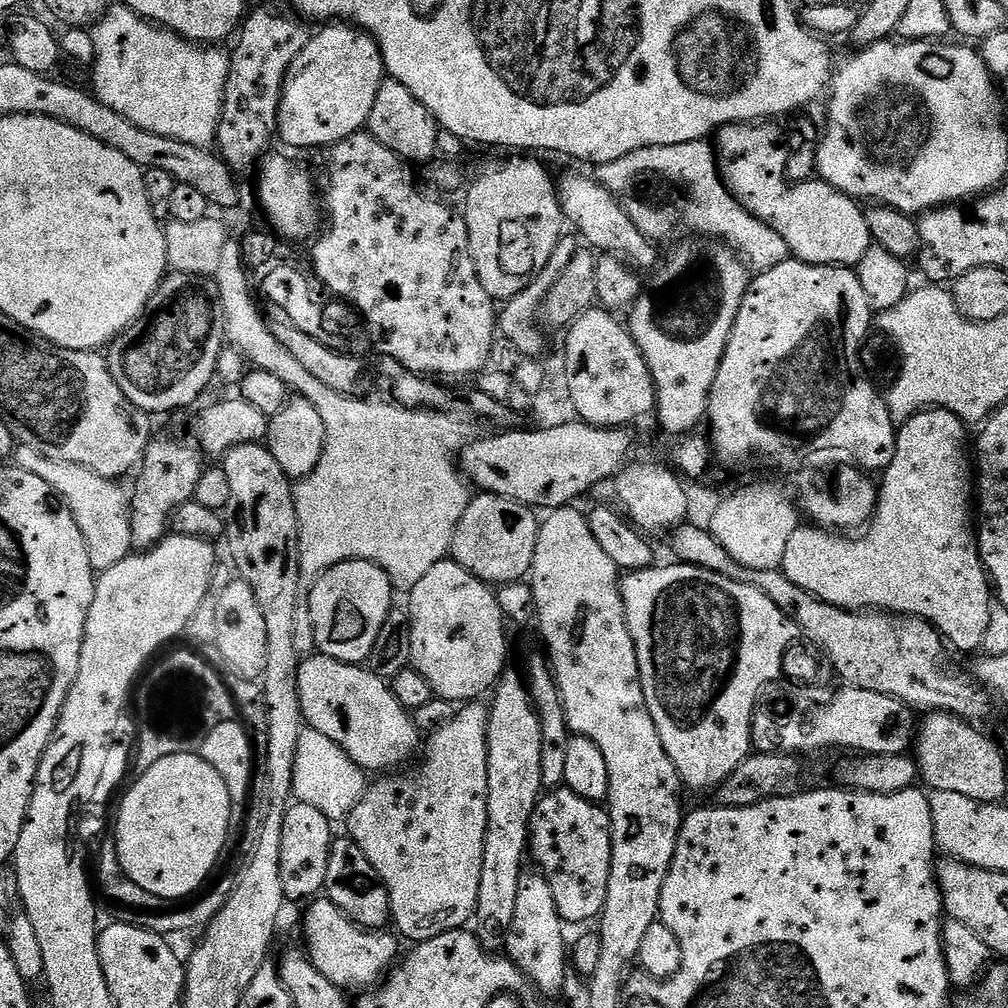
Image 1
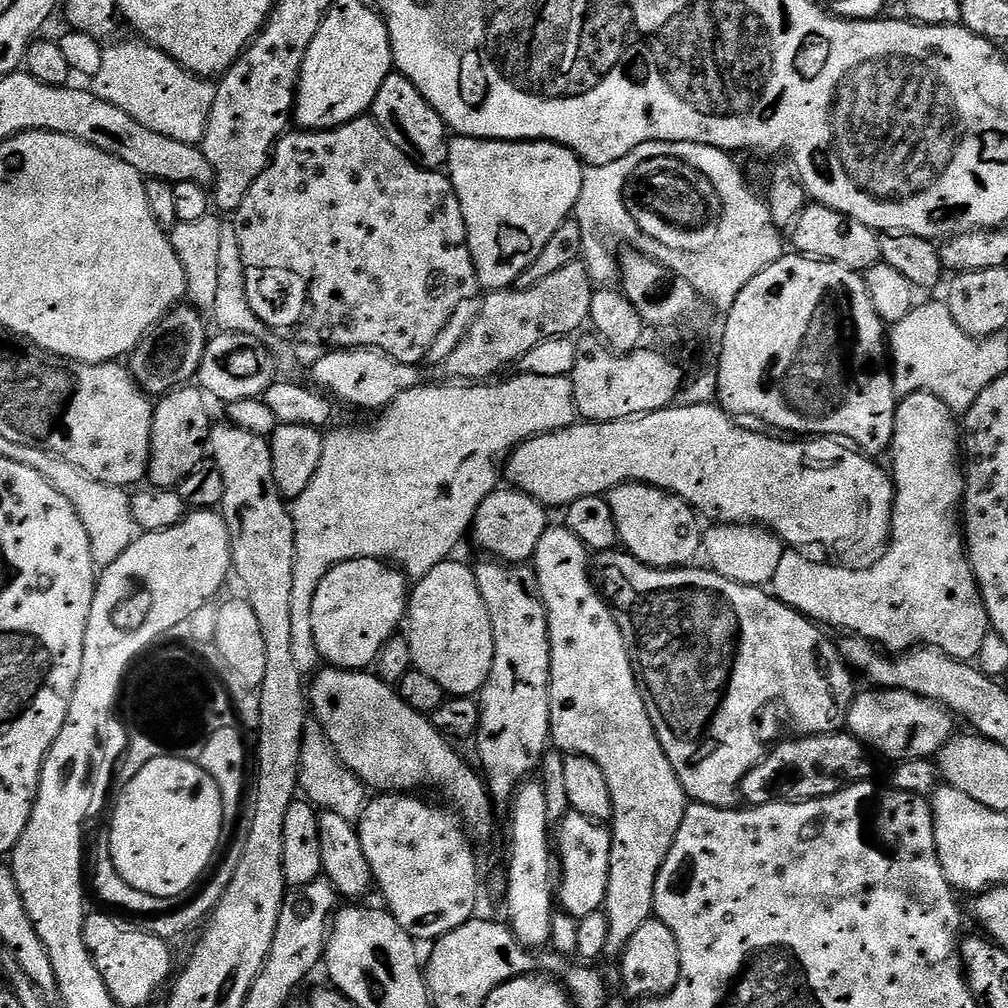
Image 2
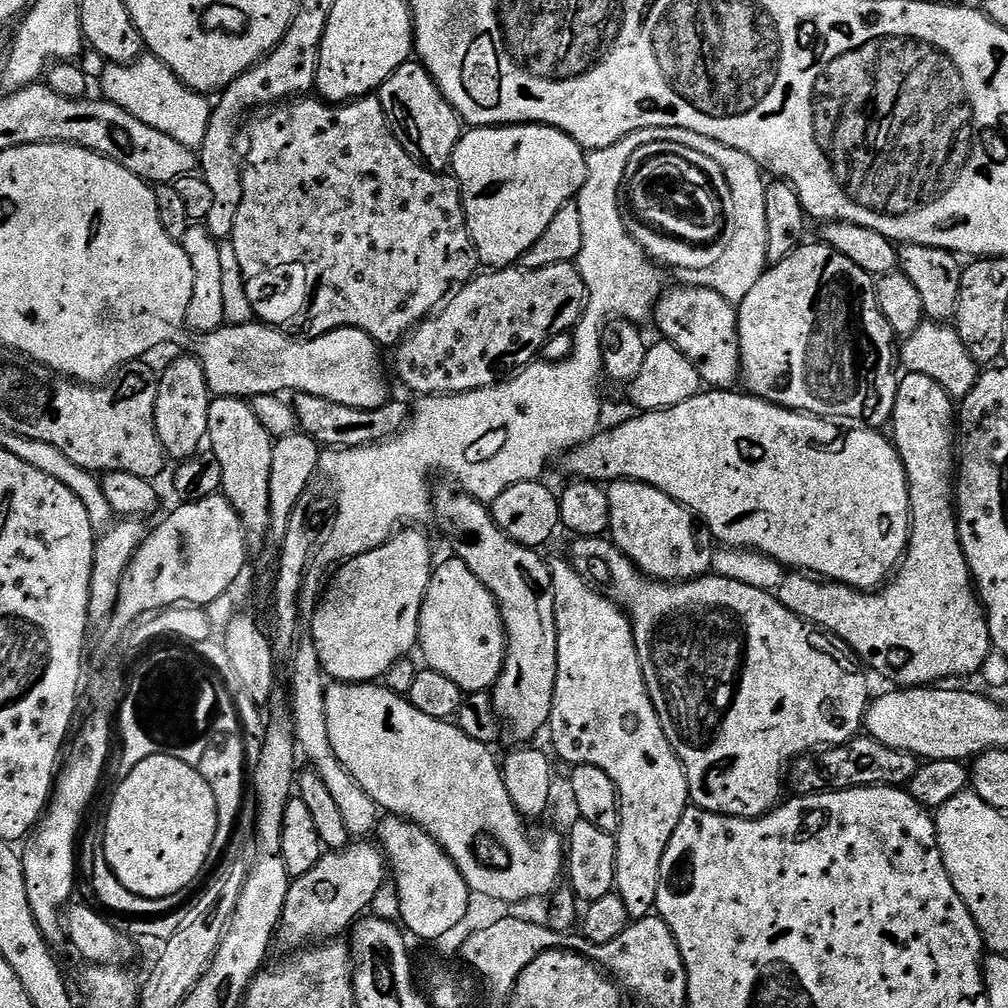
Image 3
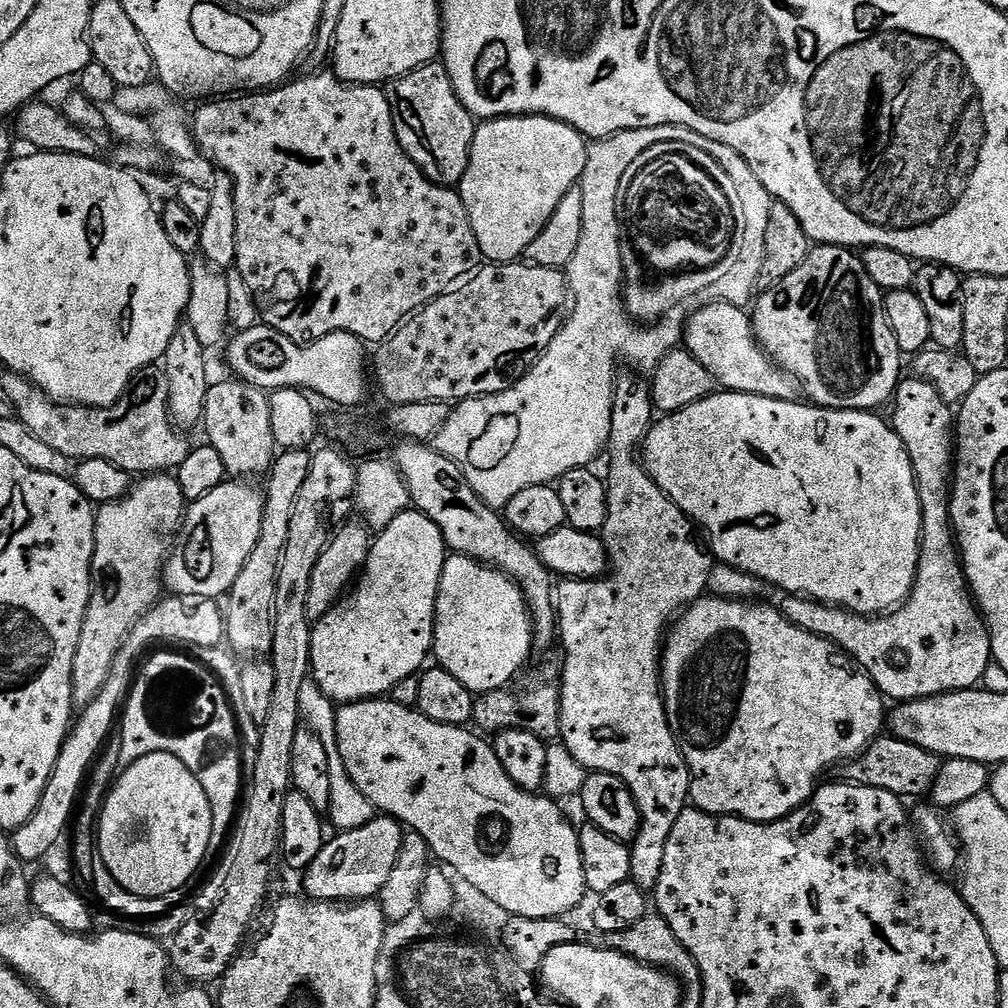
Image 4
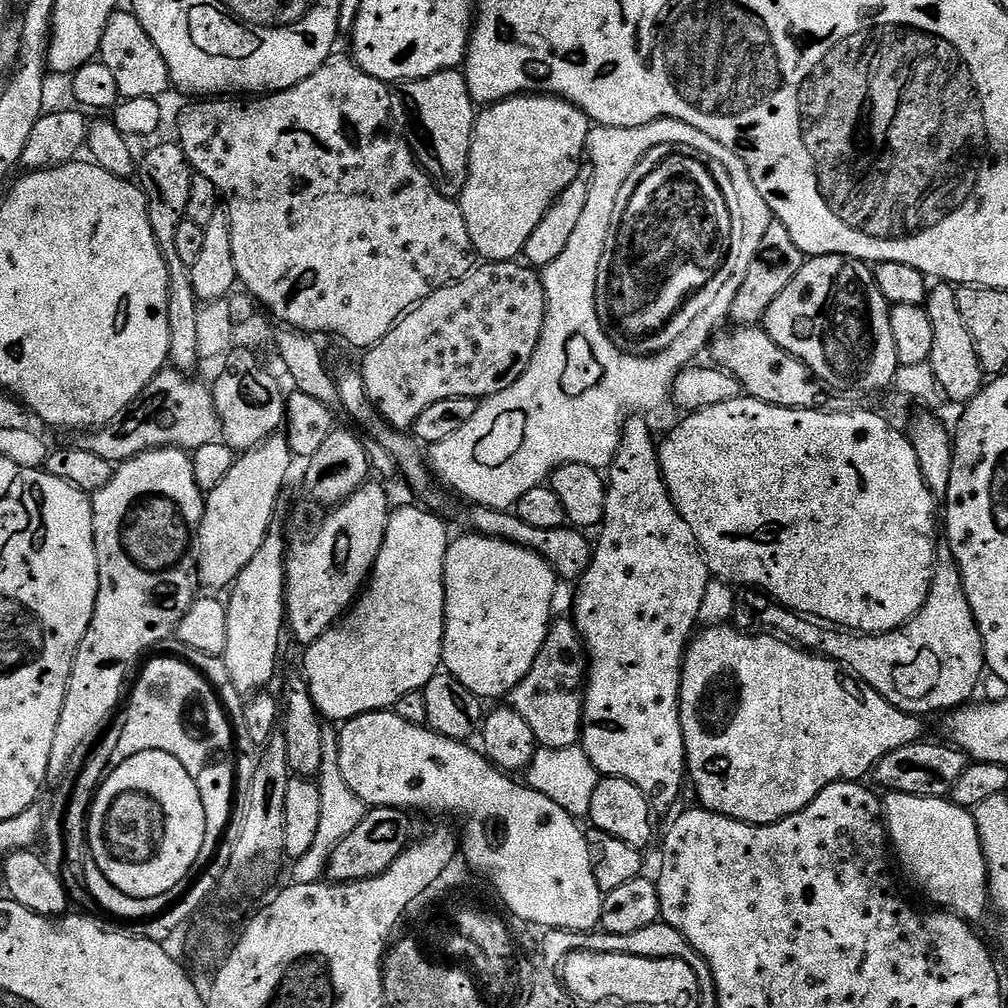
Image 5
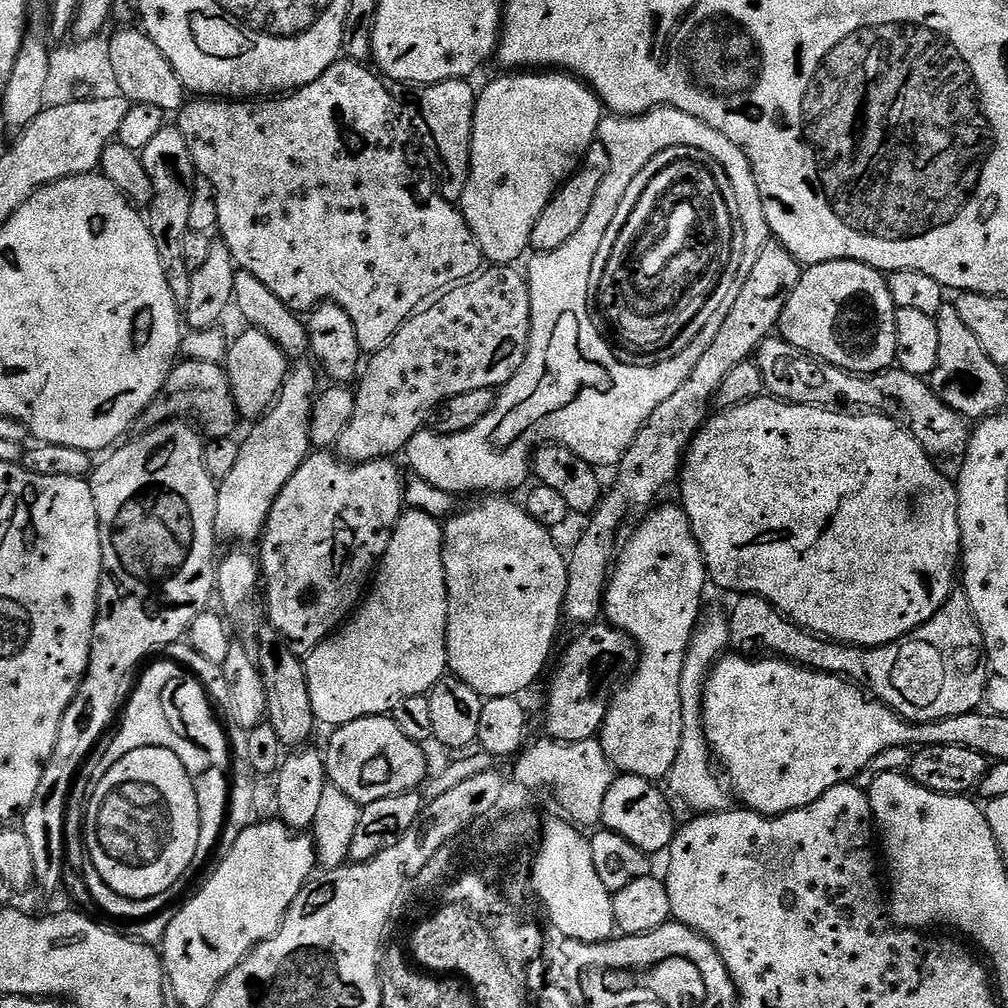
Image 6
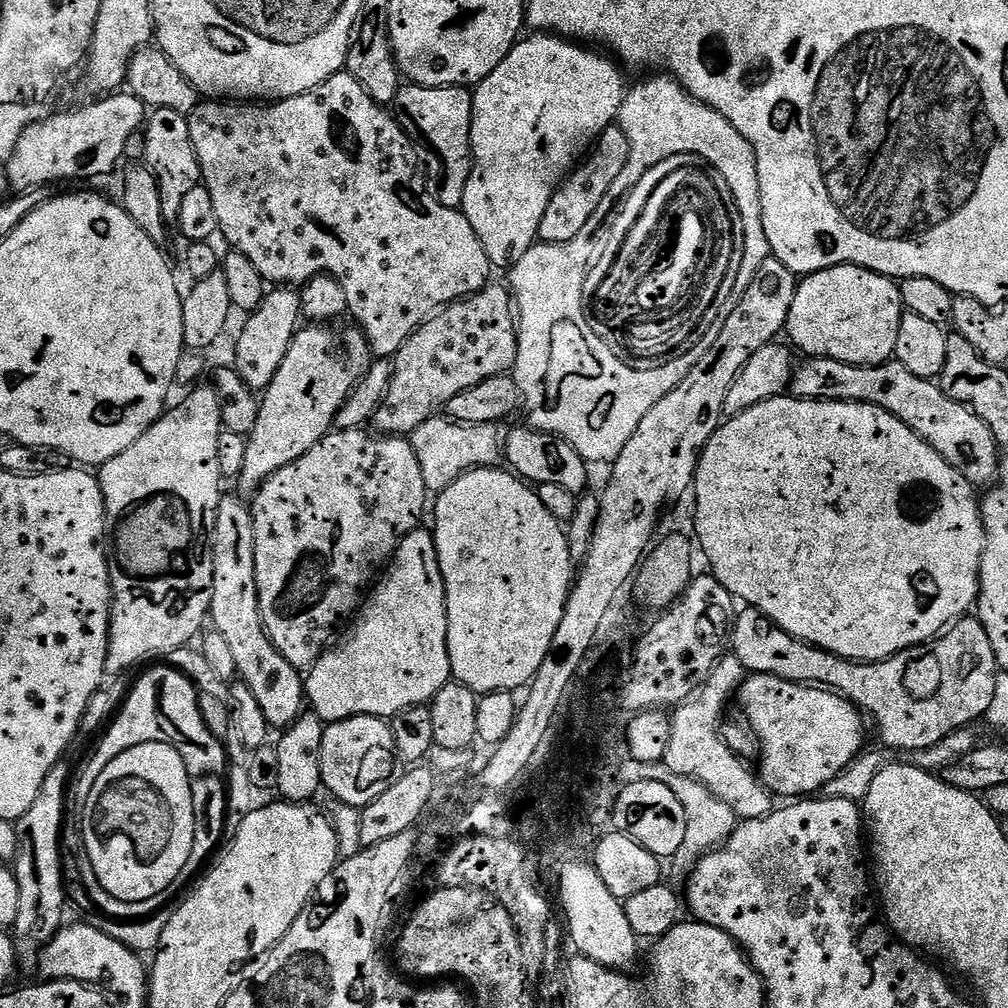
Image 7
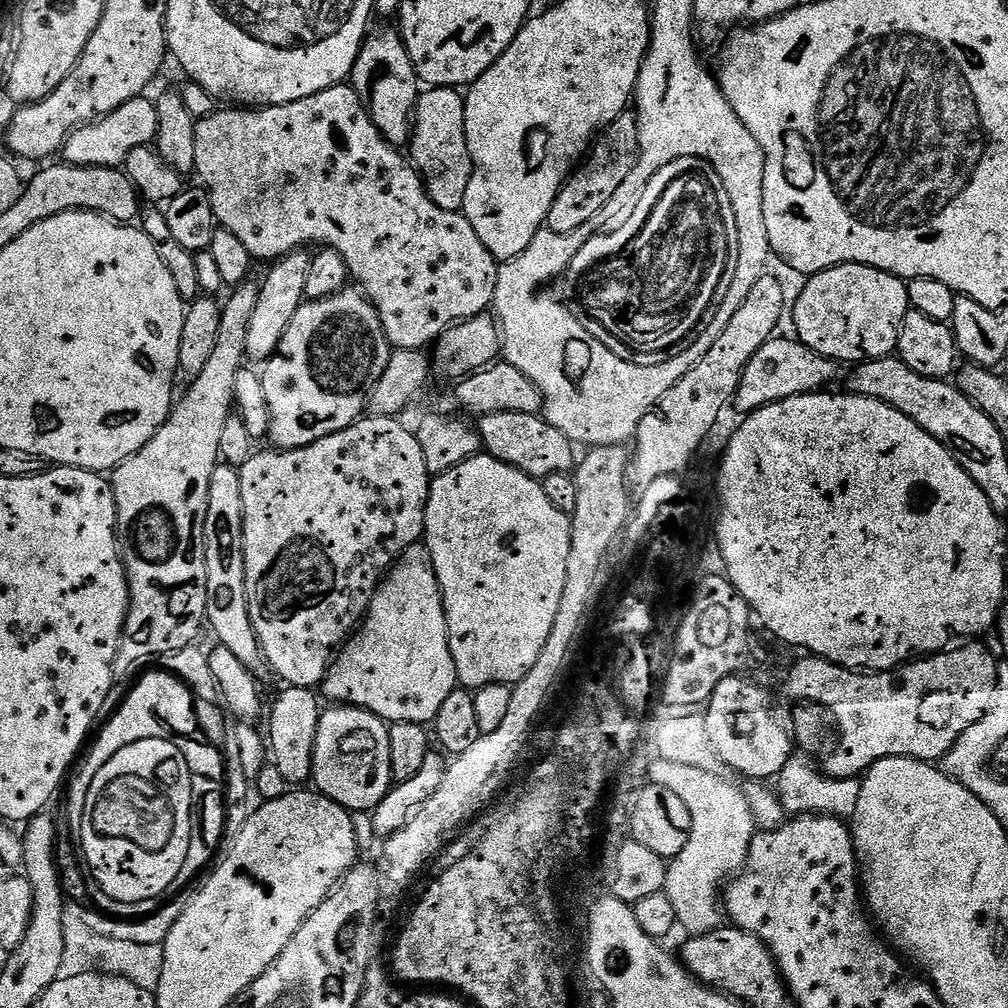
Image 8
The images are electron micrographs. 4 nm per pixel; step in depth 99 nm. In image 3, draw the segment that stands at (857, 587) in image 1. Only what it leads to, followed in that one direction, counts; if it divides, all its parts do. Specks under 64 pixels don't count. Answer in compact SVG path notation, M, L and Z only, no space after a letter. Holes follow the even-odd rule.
M905 371L899 377L890 429L908 475L912 534L908 537L908 550L902 563L883 587L879 590L861 590L845 584L821 582L808 574L788 574L774 593L786 610L831 634L861 661L864 659L878 675L885 676L892 686L919 688L951 681L948 680L951 676L979 673L989 652L993 651L988 613L974 587L972 572L962 550L960 527L956 525L957 416L958 408L953 397L938 382L934 382L934 378L910 371Z

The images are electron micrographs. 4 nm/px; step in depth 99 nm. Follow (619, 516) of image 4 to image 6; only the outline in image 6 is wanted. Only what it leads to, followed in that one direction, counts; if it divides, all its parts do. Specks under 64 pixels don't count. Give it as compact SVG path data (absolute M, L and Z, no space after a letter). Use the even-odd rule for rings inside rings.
M675 503L663 504L653 507L637 523L641 524L629 534L628 541L619 545L608 577L608 587L604 590L602 609L607 623L629 636L639 648L640 662L631 673L627 681L629 684L625 683L613 695L608 713L600 725L598 739L617 773L640 776L653 782L663 781L667 777L670 766L674 766L674 758L678 758L678 746L682 746L682 670L692 641L692 631L702 615L700 603L704 600L704 587L710 584L704 555L694 538L690 522L684 516L684 509Z

